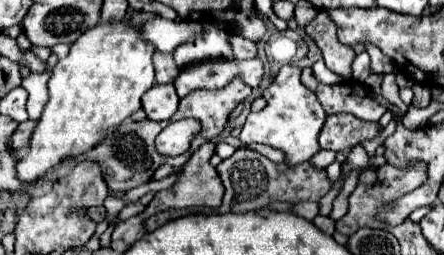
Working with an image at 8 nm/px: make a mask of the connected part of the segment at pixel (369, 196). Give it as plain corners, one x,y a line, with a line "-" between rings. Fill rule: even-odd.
412,162
407,168
397,168
393,166
383,166
383,168
367,168
359,174
359,182
355,190
349,194
349,210
347,214
335,222
337,232
345,236
353,236
359,228
379,228
379,222
373,218
377,212
377,206
381,202
387,202
389,198
399,198
401,194
407,194
411,190
419,188
427,180
427,166
424,162

